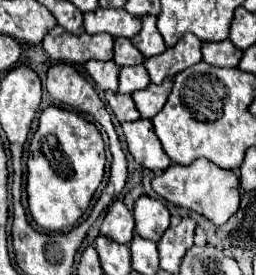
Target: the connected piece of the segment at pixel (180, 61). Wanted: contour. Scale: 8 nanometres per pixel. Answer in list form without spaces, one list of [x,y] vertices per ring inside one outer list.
[[[185,33],[175,47],[169,47],[161,55],[145,59],[145,69],[153,83],[161,83],[165,77],[175,77],[179,71],[201,61],[201,39],[193,33]]]

